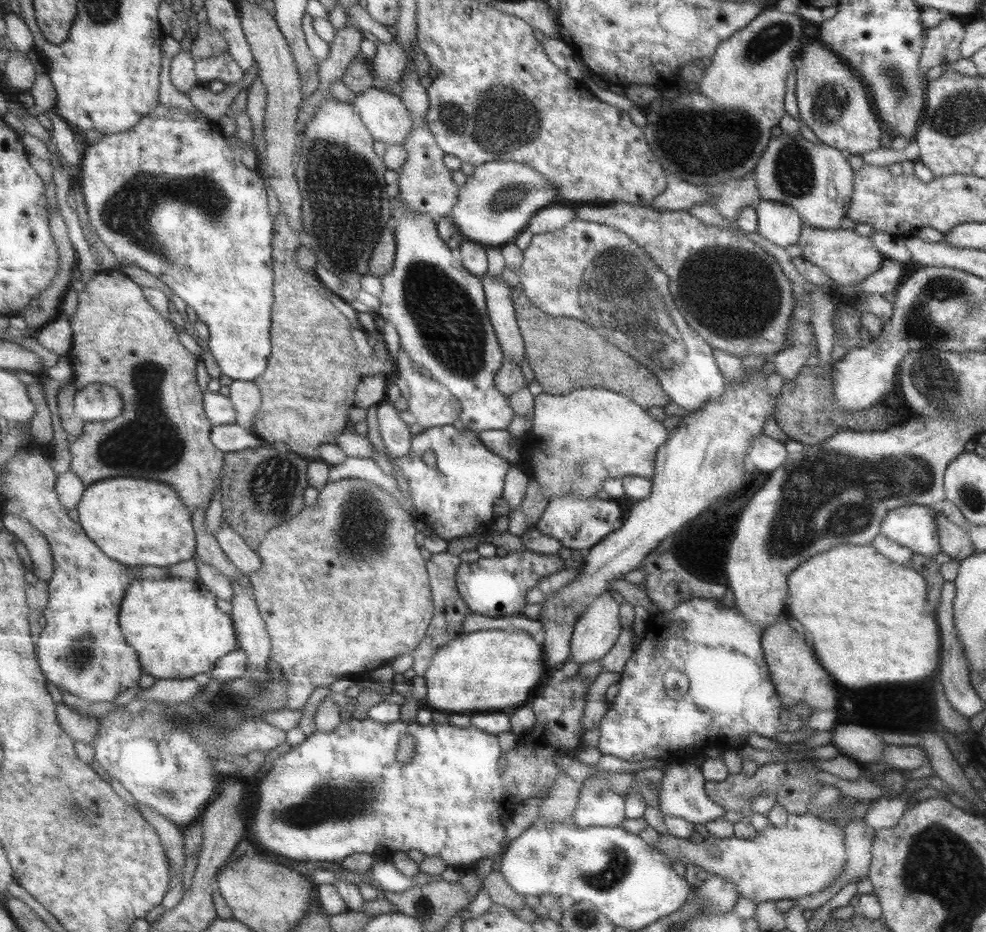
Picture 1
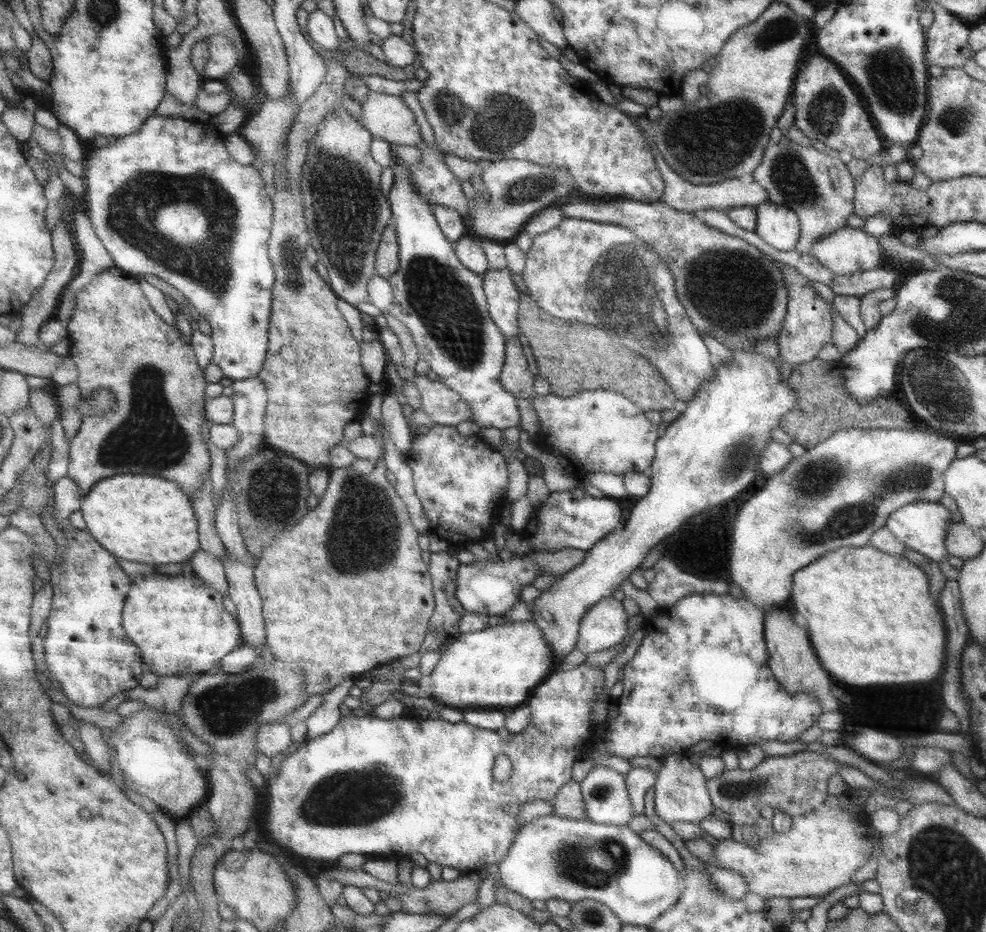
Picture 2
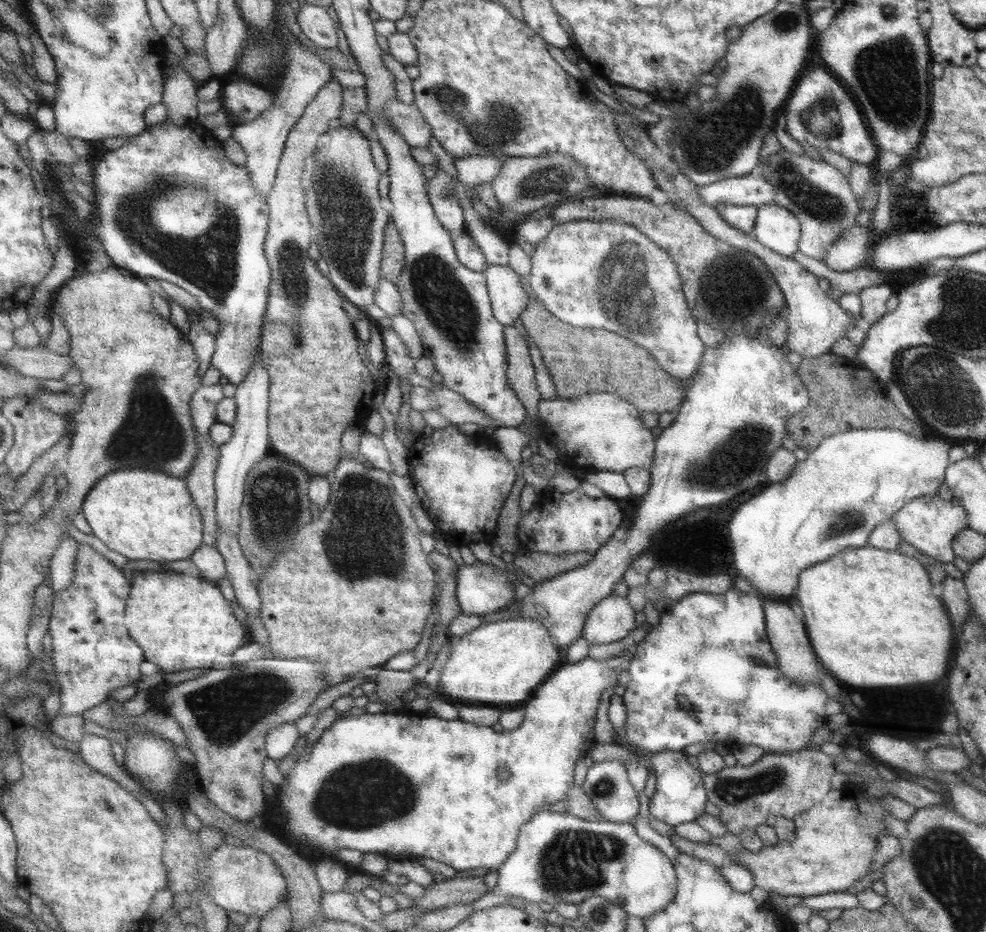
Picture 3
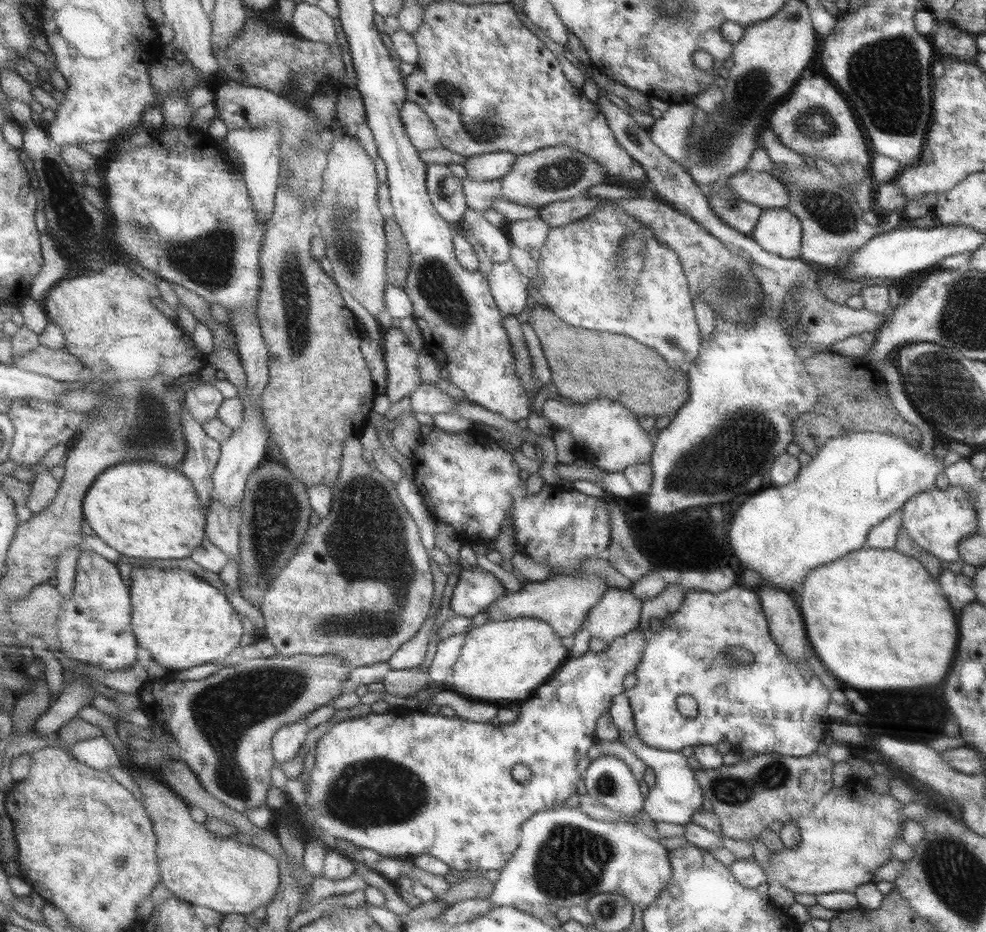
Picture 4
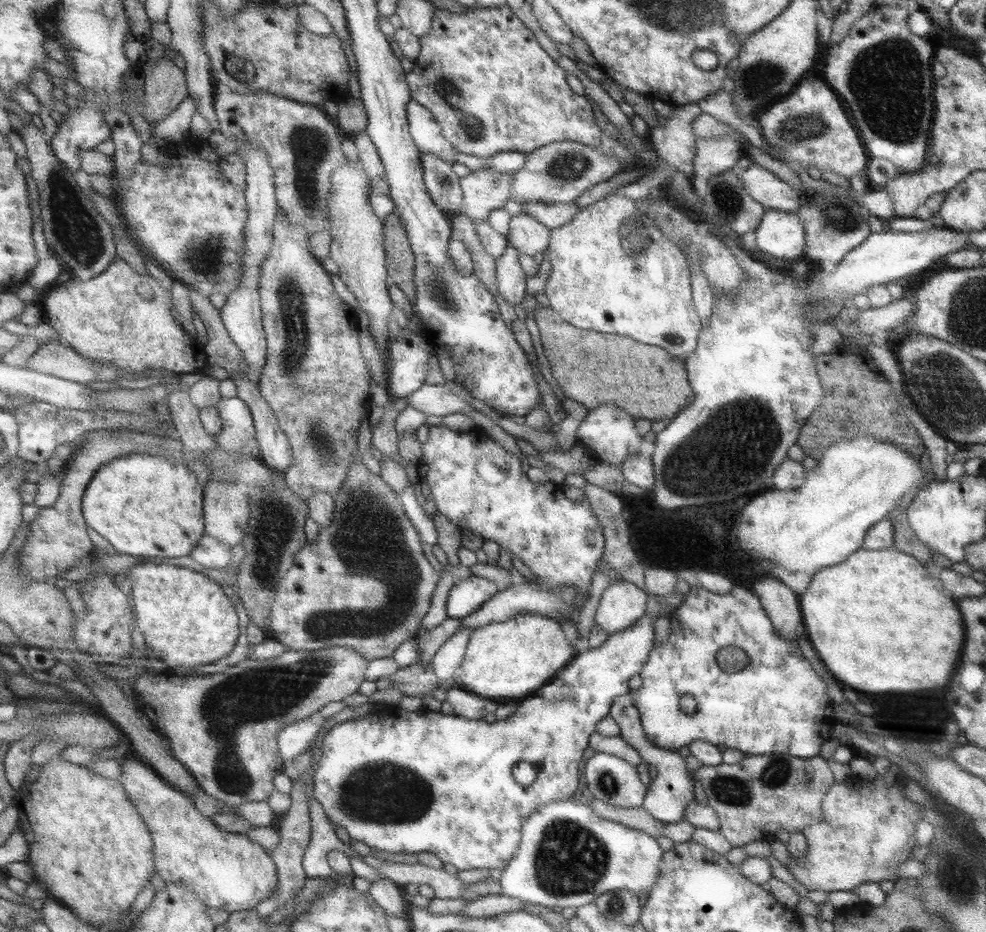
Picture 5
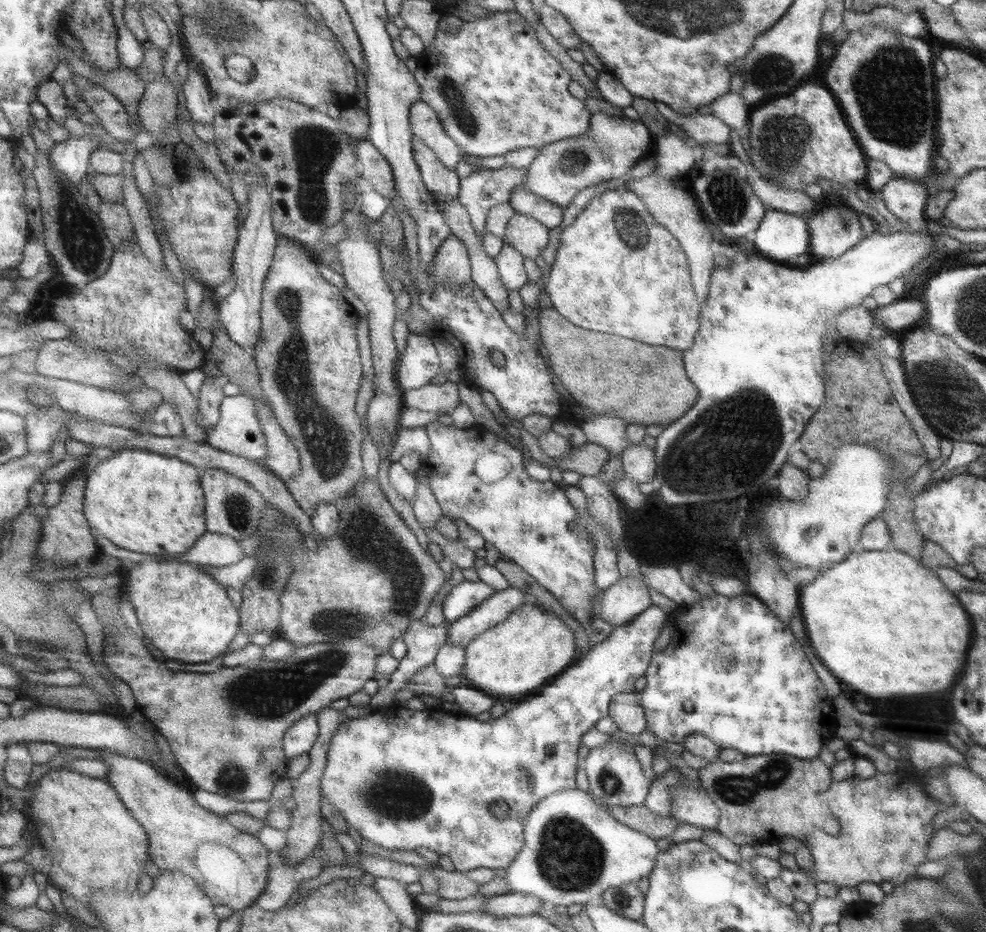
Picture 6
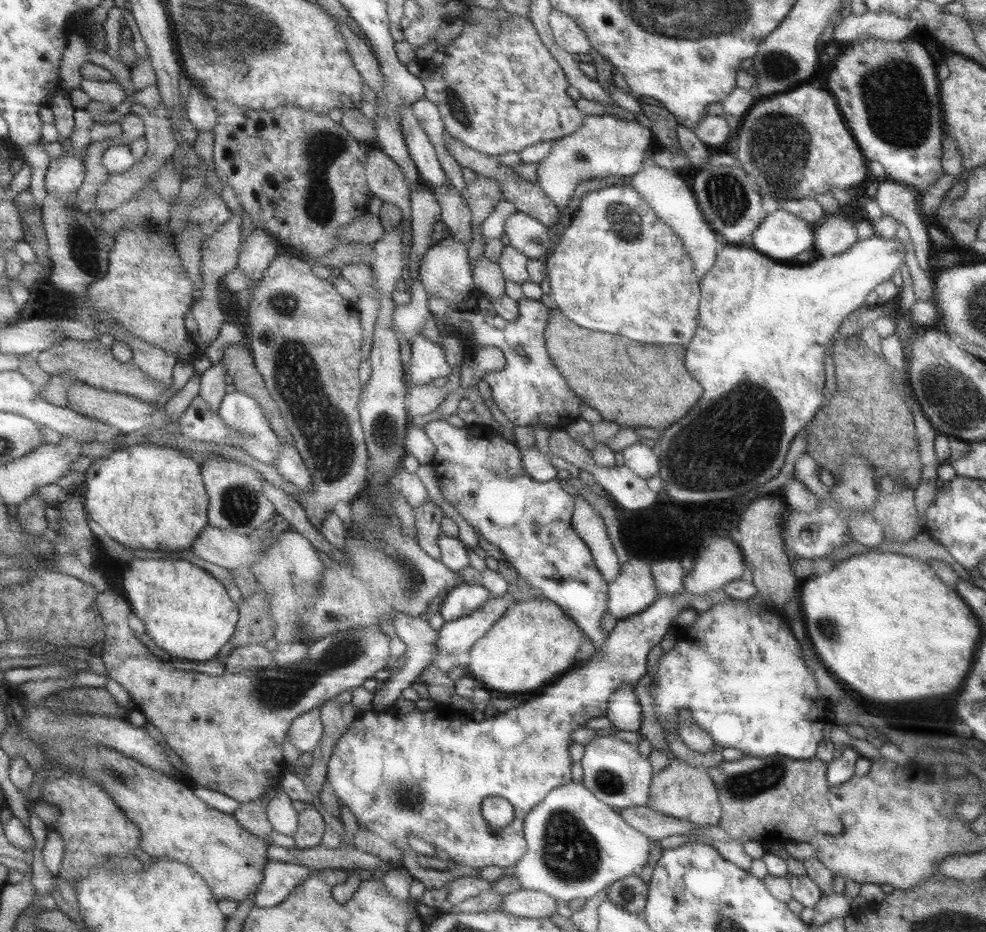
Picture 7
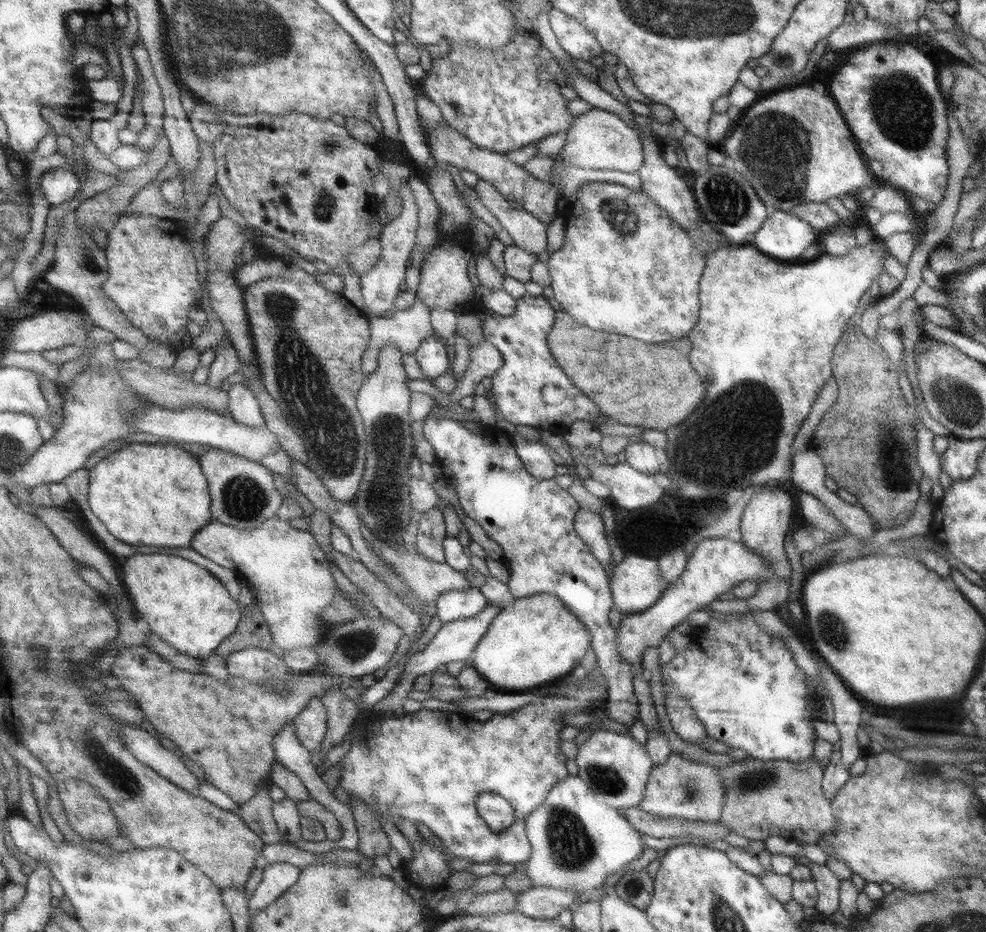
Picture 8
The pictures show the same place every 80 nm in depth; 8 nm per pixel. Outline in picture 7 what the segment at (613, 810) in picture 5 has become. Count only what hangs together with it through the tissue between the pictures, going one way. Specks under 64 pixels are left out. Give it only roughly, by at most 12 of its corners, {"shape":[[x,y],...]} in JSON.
{"shape":[[647,806],[618,810],[624,821],[651,840],[702,829]]}

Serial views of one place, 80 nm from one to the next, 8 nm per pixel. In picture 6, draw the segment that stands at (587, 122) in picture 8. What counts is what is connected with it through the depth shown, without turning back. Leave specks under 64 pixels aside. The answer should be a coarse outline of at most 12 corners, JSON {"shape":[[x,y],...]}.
{"shape":[[595,112],[544,145],[526,192],[566,209],[652,152],[642,122]]}

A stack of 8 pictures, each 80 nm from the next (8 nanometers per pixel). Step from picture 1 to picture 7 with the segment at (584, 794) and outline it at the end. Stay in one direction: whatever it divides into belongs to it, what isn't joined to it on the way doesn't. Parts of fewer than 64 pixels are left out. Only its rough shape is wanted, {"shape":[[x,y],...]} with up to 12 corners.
{"shape":[[596,735],[583,783],[616,810],[646,806],[650,759],[636,741]]}

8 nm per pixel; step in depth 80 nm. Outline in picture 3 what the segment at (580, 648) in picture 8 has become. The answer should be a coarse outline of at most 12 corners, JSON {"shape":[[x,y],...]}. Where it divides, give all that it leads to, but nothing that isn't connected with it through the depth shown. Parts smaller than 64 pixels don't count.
{"shape":[[485,623],[442,672],[452,702],[524,704],[561,665],[548,629]]}

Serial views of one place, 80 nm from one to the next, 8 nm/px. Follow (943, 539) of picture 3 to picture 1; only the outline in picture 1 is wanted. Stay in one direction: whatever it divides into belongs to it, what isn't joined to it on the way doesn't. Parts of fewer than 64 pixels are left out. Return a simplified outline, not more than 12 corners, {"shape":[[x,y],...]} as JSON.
{"shape":[[937,507],[891,510],[881,532],[912,553],[942,553]]}

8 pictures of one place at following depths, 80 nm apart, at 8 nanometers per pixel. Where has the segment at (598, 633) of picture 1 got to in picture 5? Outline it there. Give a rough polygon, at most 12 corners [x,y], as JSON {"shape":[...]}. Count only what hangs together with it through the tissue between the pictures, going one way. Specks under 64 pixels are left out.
{"shape":[[636,584],[604,591],[594,622],[610,635],[645,616],[648,598]]}

